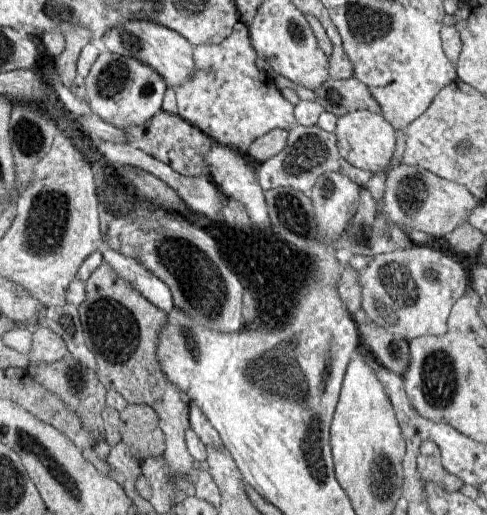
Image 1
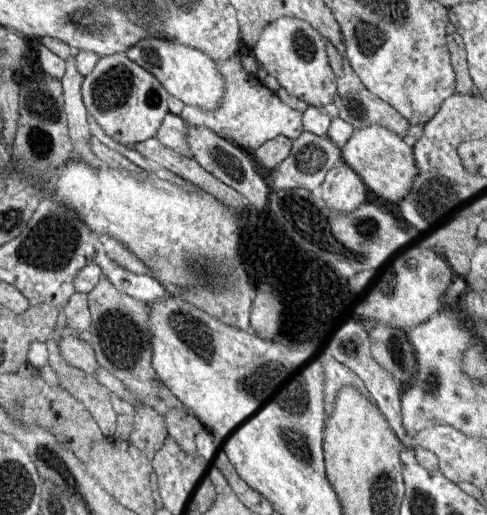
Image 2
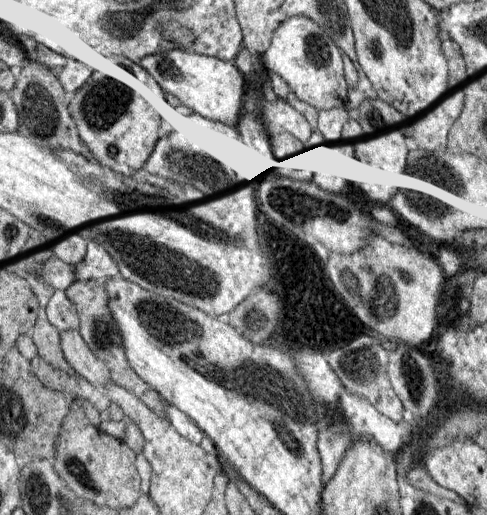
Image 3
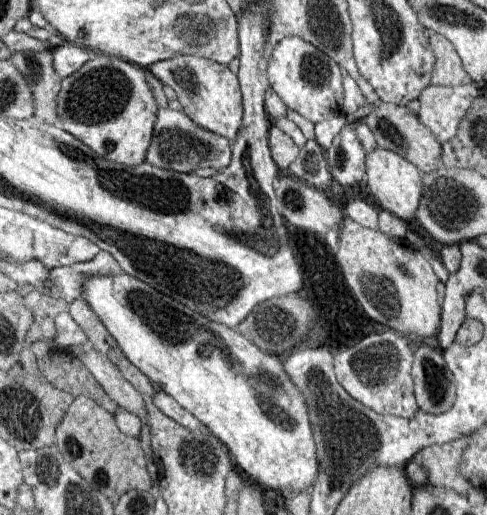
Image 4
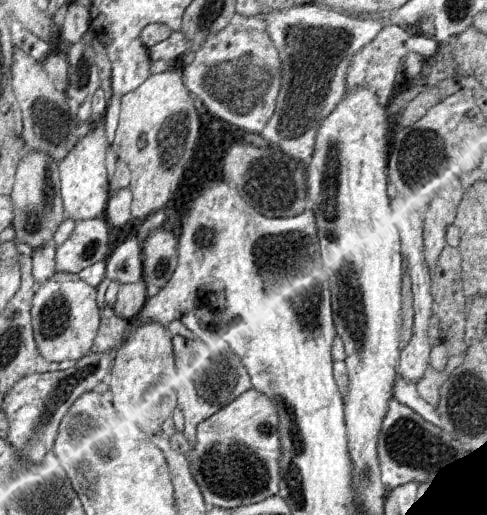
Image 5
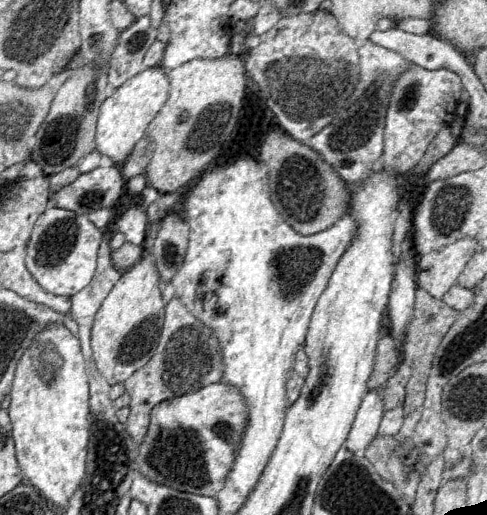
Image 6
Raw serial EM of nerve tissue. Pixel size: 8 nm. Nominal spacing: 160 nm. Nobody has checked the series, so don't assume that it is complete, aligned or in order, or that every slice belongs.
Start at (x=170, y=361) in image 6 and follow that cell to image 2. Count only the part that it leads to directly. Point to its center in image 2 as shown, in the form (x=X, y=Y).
(x=225, y=161)

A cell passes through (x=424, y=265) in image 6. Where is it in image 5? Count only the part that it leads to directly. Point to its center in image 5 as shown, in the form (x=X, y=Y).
(x=440, y=214)

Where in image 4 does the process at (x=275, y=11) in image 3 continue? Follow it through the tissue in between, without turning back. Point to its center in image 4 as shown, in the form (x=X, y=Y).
(x=317, y=12)

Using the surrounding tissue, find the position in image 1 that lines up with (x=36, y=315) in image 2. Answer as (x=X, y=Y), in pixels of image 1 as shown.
(x=30, y=310)

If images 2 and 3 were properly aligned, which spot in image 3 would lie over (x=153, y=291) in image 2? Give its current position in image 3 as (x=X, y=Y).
(x=136, y=286)

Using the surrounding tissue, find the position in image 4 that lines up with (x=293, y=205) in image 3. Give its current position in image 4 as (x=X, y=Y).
(x=303, y=207)

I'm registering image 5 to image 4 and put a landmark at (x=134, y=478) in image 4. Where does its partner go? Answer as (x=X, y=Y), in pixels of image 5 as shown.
(x=486, y=191)

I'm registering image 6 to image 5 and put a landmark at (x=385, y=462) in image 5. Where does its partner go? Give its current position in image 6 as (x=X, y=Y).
(x=314, y=496)

